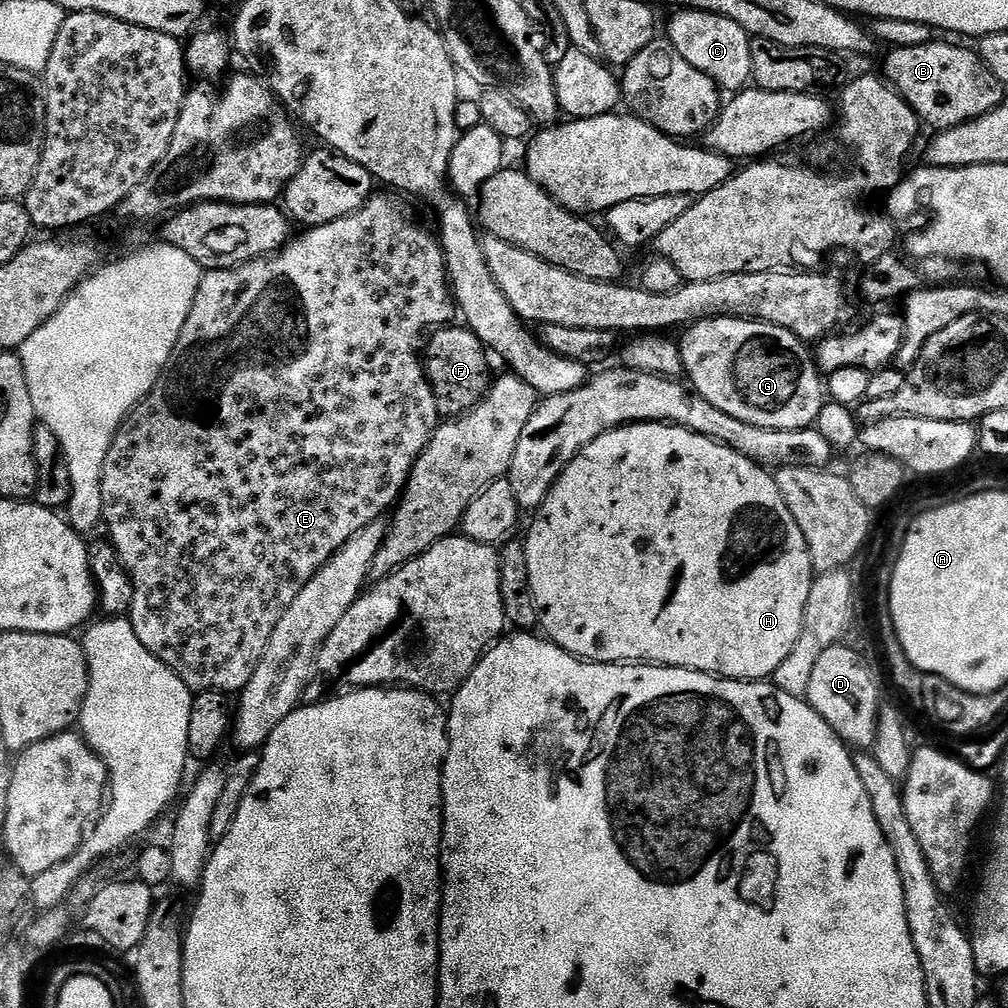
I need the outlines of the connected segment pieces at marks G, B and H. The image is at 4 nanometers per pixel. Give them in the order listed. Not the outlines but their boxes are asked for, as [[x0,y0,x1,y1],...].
[[678,316,826,428],[882,38,1006,130],[522,424,814,682]]

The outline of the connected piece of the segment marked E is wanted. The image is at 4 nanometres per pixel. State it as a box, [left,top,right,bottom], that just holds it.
[100,194,454,694]

